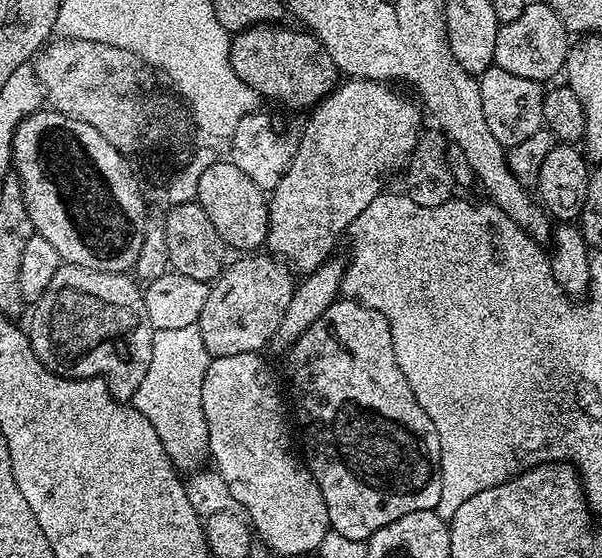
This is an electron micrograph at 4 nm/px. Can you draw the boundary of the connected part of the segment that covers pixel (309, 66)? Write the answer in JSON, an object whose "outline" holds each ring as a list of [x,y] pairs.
{"outline":[[[258,25],[236,32],[230,45],[230,62],[239,78],[258,96],[266,95],[293,109],[305,109],[313,102],[314,106],[337,86],[337,66],[313,34],[281,26]]]}

